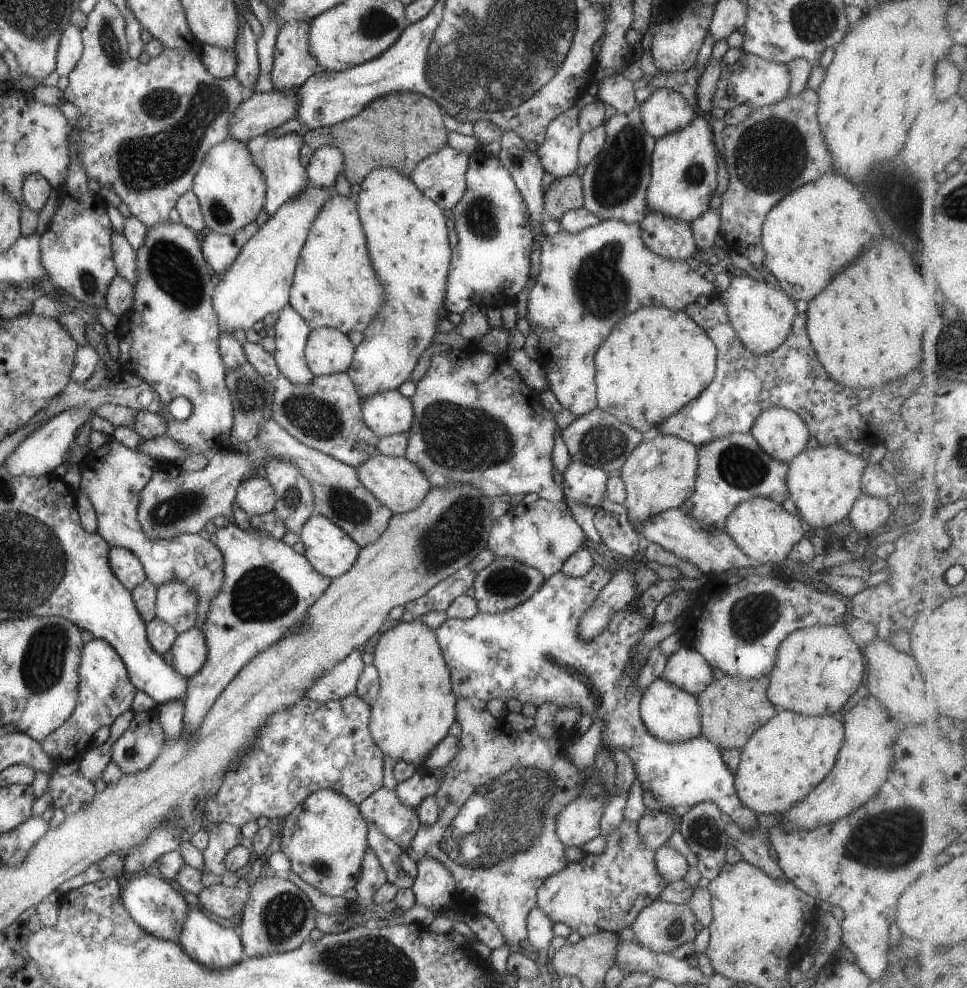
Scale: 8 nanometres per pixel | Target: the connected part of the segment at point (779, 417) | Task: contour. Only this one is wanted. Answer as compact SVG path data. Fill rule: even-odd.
M783 407L761 412L749 433L768 456L785 463L806 449L810 435L805 420Z

